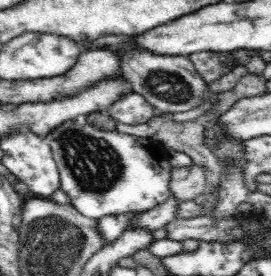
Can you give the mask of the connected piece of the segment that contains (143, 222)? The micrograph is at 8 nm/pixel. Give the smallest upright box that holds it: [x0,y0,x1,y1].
[126,197,181,233]

